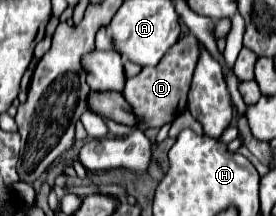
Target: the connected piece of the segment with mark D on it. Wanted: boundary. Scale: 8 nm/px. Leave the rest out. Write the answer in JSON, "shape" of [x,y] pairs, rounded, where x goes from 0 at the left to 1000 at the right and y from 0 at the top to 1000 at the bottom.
{"shape":[[[681,153],[630,218],[601,236],[601,255],[572,301],[522,310],[493,356],[471,356],[457,375],[457,412],[442,421],[442,440],[478,486],[493,542],[514,560],[500,597],[522,606],[543,588],[587,588],[630,560],[674,505],[674,440],[696,384],[710,282],[725,273],[717,218],[725,218],[725,190],[696,153]]]}

